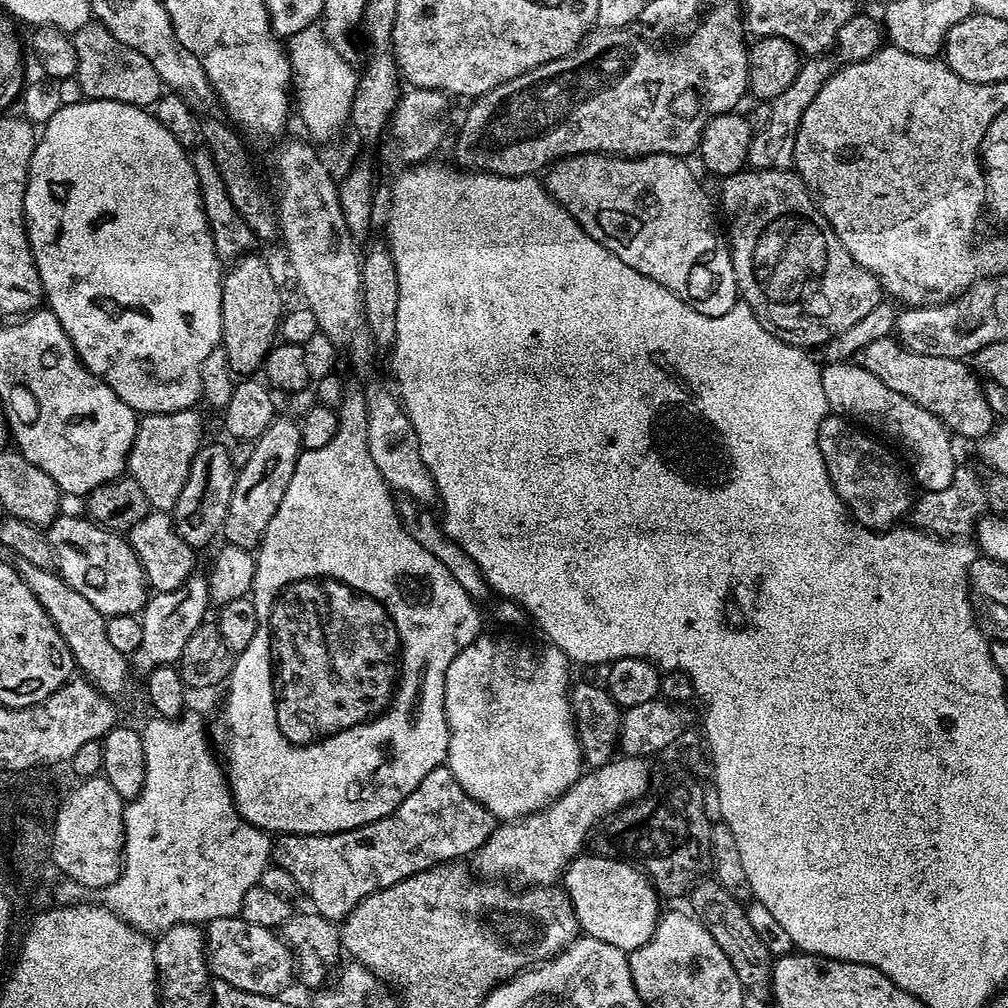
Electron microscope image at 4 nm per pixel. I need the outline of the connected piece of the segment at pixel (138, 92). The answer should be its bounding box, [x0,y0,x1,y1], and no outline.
[71,22,166,109]

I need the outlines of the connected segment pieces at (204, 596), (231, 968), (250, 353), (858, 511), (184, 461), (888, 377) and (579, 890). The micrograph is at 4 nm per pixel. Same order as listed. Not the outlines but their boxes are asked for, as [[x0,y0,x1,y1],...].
[[130,574,210,674],[204,915,294,996],[220,254,286,378],[818,414,914,530],[126,408,202,513],[858,336,994,442],[562,854,662,952]]

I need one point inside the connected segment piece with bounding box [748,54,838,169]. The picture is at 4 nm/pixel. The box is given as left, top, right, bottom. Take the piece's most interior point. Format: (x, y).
(774, 147)

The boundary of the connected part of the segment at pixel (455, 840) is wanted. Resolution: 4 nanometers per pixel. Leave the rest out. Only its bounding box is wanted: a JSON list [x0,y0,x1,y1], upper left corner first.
[274,766,498,922]

